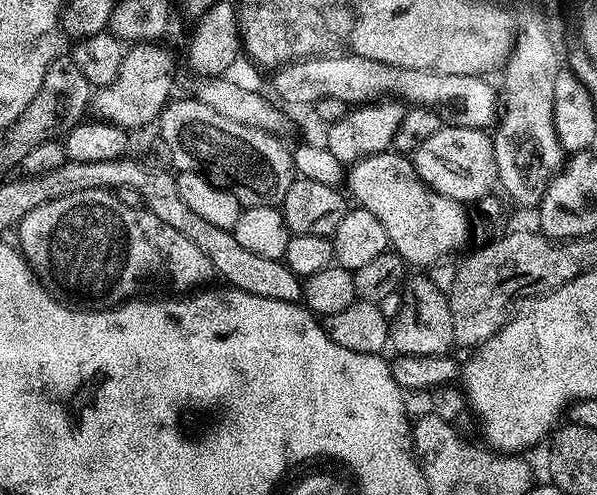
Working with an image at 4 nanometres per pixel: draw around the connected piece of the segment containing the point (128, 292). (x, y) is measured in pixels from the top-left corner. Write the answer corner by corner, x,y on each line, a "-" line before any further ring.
105,189
65,195
52,205
42,205
29,211
29,215
19,221
18,233
18,248
31,264
39,282
56,297
84,309
109,309
112,305
122,305
142,294
139,292
150,281
164,281
175,288
172,290
189,291
216,276
213,263
209,263
209,259
205,259
205,255
189,239
185,239
181,231
169,227
169,223
161,223
161,219
157,219
157,215
150,213
146,207
127,207
118,201
114,192

